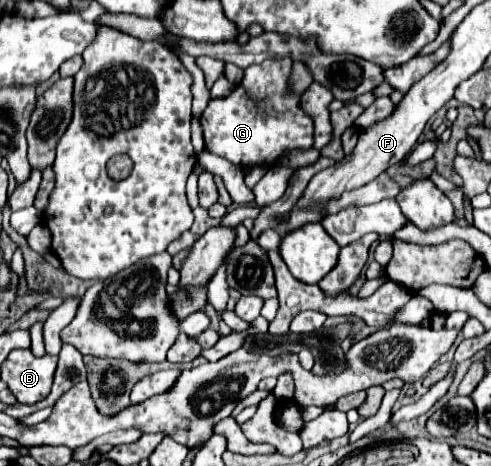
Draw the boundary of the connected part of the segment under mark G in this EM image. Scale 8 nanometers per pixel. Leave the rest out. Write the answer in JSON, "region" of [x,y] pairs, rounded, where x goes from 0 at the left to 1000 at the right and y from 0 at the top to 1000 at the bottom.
{"region":[[[560,124],[499,146],[495,172],[507,172],[507,202],[483,180],[466,206],[426,215],[413,249],[418,313],[483,356],[560,356],[593,322],[637,318],[637,253],[613,232],[613,197],[597,197],[589,167],[597,124]]]}

